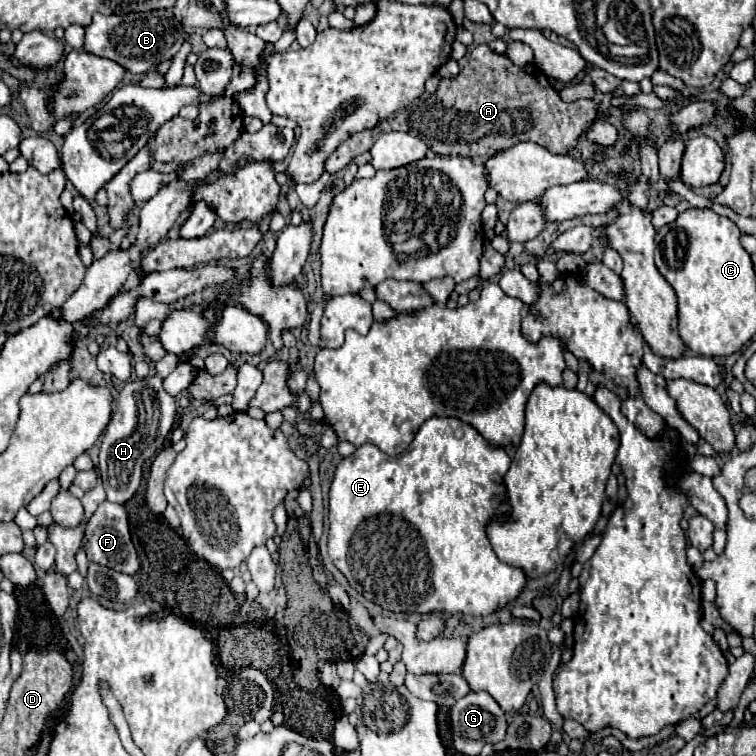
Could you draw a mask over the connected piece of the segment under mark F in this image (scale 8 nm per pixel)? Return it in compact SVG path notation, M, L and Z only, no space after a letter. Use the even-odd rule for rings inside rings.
M104 501L96 509L96 513L90 517L88 527L86 527L86 537L84 537L84 549L90 561L106 565L114 571L122 571L128 575L134 575L140 569L140 561L136 555L136 549L130 539L130 527L128 527L128 513L122 505Z

